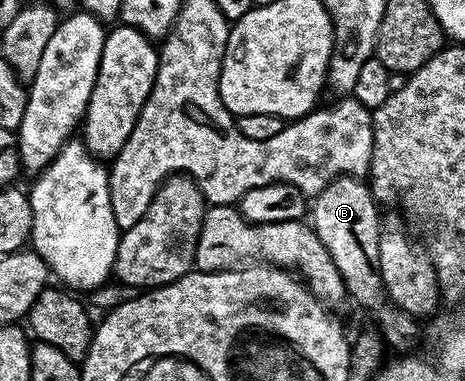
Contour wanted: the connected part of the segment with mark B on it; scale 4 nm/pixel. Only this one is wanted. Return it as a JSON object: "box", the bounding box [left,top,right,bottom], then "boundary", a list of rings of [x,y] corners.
{"box":[310,175,420,354],"boundary":[[[343,175],[330,181],[311,201],[310,223],[322,246],[326,246],[326,254],[330,254],[334,266],[338,266],[351,303],[365,308],[376,319],[375,327],[385,345],[390,344],[398,354],[406,354],[415,349],[413,343],[420,332],[419,321],[392,303],[384,289],[378,266],[378,242],[382,231],[380,212],[381,205],[372,196],[371,187],[363,179]]]}

